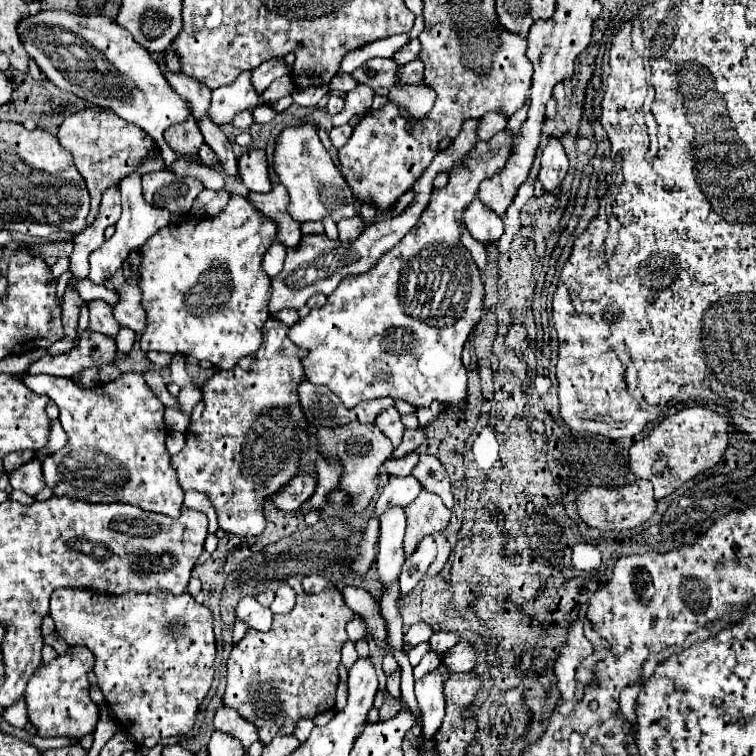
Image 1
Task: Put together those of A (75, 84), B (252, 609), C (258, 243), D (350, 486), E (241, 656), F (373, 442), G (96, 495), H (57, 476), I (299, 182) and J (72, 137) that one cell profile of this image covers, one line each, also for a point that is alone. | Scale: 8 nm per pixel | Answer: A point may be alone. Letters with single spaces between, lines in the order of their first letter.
A
B
C
D F
E
G H
I
J

